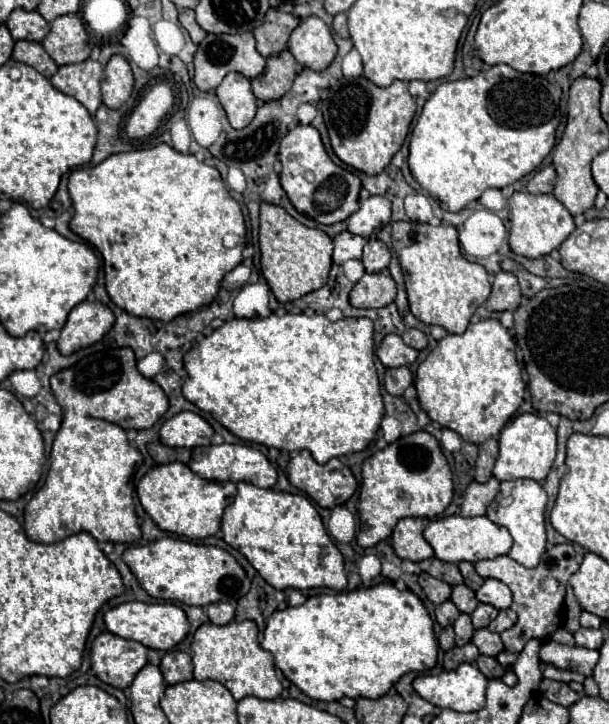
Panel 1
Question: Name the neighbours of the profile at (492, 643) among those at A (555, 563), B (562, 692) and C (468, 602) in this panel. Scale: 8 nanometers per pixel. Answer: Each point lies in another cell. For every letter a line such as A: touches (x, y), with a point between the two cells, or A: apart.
A: touches (501, 641)
B: apart
C: apart

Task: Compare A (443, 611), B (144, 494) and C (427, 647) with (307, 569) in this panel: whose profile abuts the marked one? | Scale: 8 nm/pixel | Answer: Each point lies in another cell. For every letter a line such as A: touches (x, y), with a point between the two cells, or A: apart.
A: apart
B: touches (228, 505)
C: touches (336, 591)

